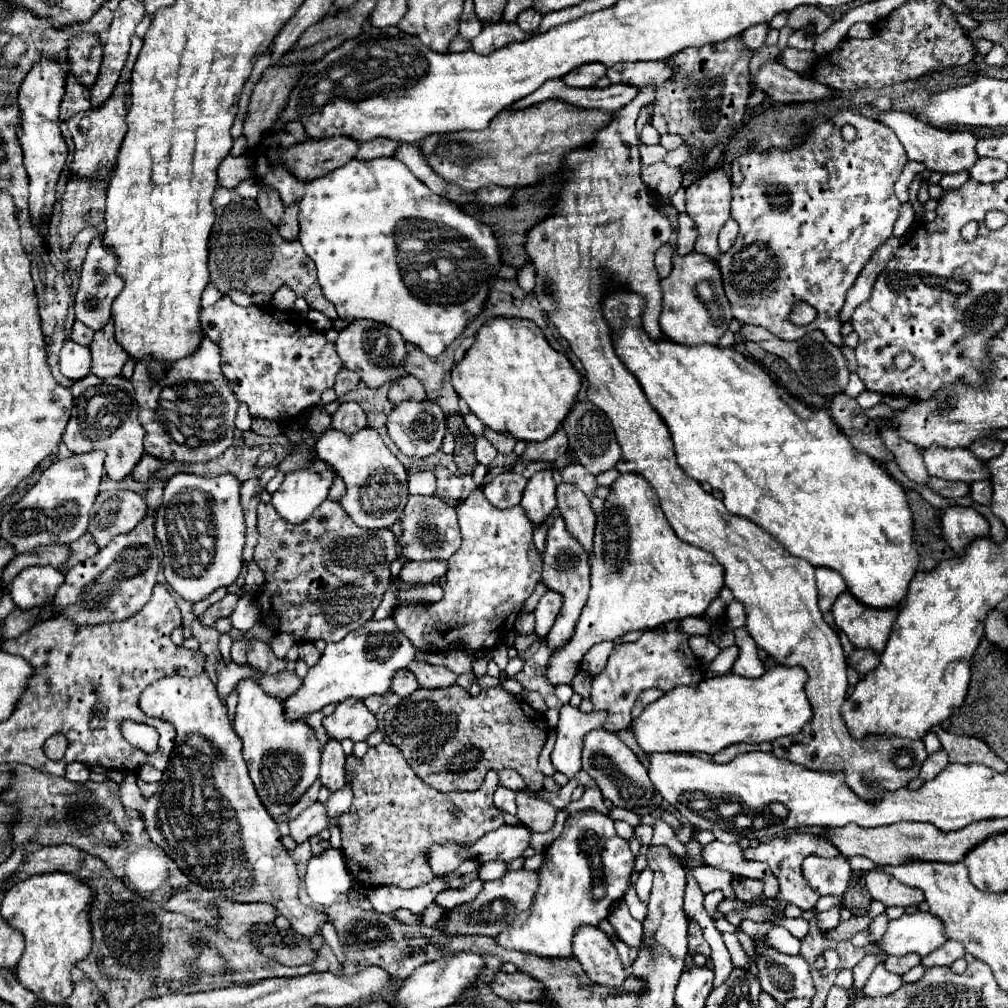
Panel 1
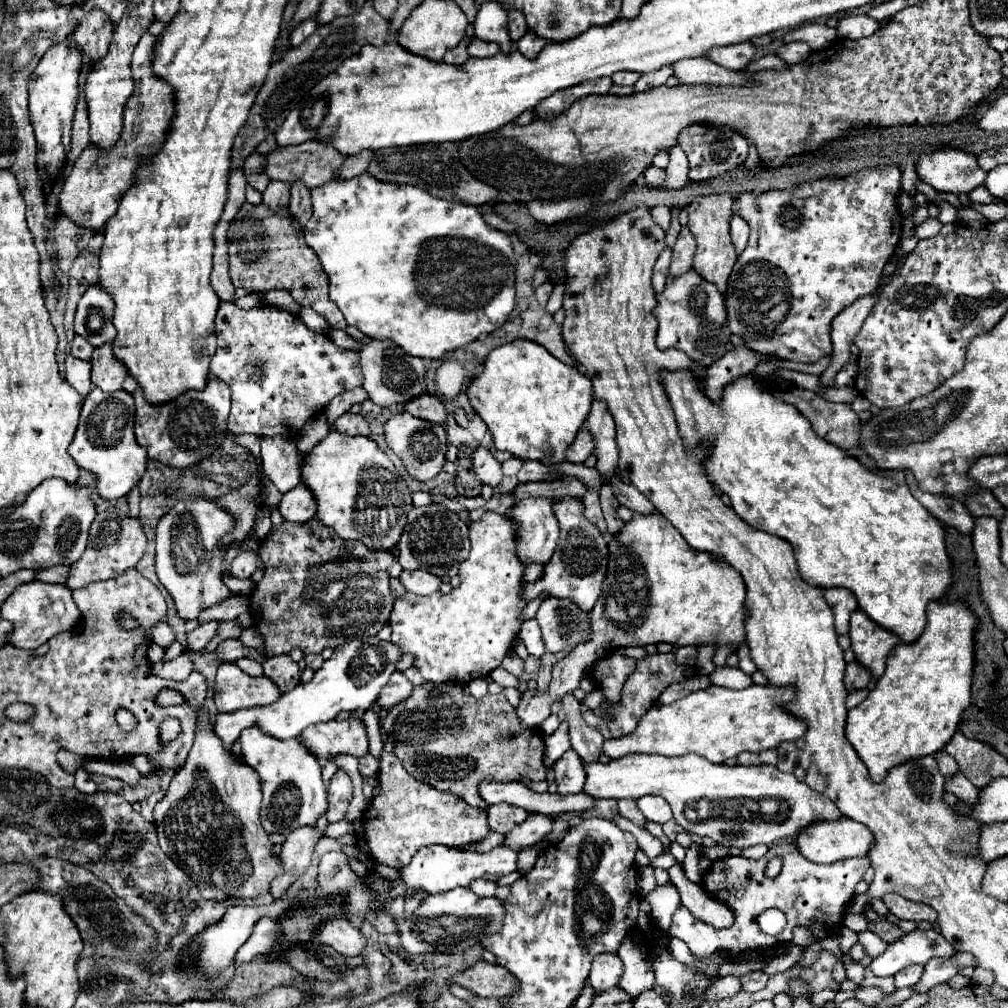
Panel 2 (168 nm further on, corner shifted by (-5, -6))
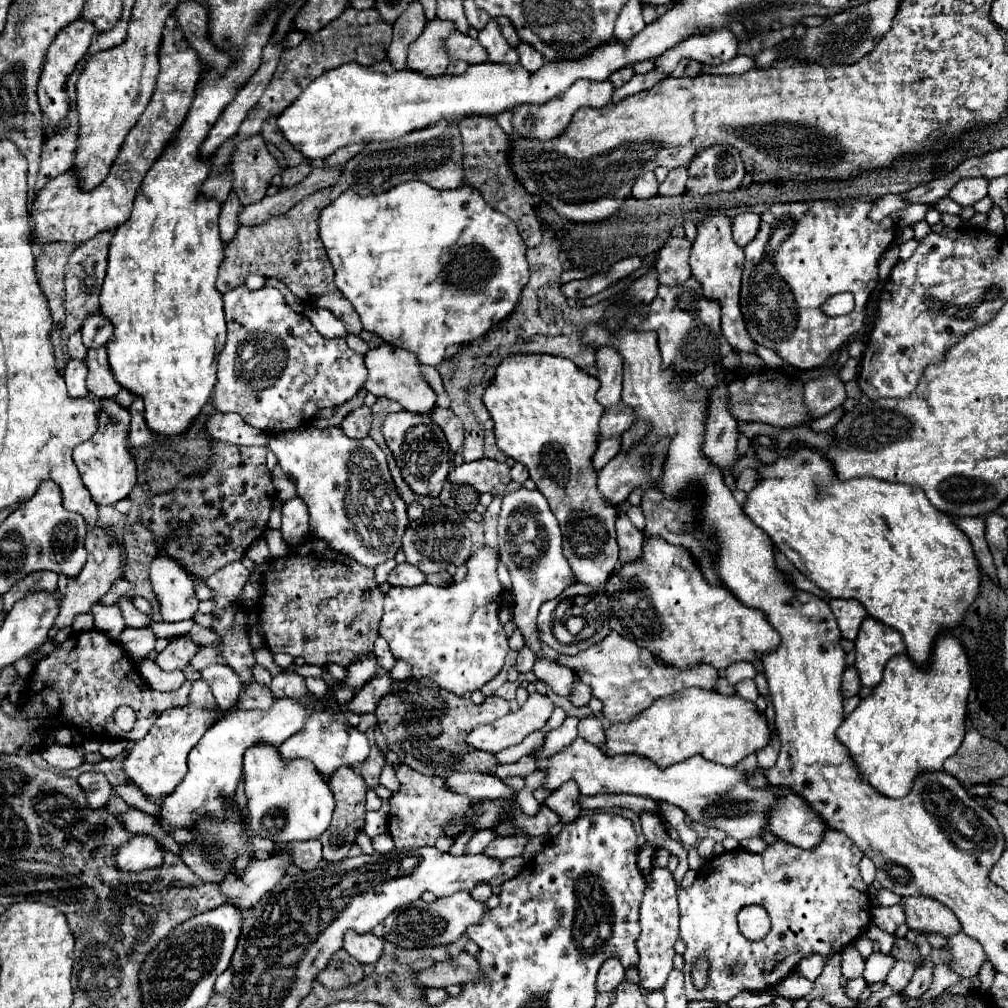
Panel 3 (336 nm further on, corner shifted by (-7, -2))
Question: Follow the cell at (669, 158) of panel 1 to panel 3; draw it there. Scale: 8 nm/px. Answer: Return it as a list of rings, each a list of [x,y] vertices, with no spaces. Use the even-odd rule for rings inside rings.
[[[645,172],[645,174],[633,184],[631,196],[633,196],[633,198],[639,198],[639,200],[649,200],[649,198],[657,196],[657,188],[659,188],[659,184],[657,184],[653,172]]]

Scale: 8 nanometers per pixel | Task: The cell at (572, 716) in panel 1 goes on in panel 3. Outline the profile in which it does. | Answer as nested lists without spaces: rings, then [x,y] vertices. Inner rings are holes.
[[[565,782],[559,790],[555,790],[545,804],[559,814],[563,824],[569,824],[573,820],[577,820],[577,816],[581,814],[581,806],[579,806],[579,788],[575,786],[575,782]]]

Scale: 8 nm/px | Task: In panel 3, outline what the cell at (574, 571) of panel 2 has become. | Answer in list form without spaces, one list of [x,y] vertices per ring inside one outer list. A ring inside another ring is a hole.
[[[517,354],[515,358],[505,358],[501,362],[495,382],[491,382],[483,394],[483,402],[495,422],[499,450],[503,450],[515,462],[527,466],[529,478],[547,498],[553,514],[559,520],[563,552],[565,558],[569,558],[577,580],[595,586],[595,590],[603,588],[619,560],[619,546],[615,536],[615,520],[619,510],[597,490],[597,470],[591,466],[591,458],[599,444],[599,420],[605,412],[605,408],[595,400],[597,390],[599,380],[583,372],[573,362],[551,358],[549,354]]]

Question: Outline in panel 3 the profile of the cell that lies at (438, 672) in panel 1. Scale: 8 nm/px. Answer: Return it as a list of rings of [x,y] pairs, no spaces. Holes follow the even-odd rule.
[[[397,660],[395,668],[393,668],[393,670],[389,670],[389,676],[391,676],[391,678],[395,678],[395,680],[405,680],[407,676],[411,676],[411,666],[409,666],[407,662]]]

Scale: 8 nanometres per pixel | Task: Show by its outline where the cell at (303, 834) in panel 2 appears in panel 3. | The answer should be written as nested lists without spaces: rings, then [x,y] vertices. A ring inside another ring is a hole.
[[[287,854],[269,856],[265,860],[249,862],[241,872],[237,868],[231,868],[227,872],[227,878],[219,884],[219,892],[227,898],[229,904],[233,904],[239,910],[247,910],[259,902],[279,878],[285,876],[285,868],[291,864]]]

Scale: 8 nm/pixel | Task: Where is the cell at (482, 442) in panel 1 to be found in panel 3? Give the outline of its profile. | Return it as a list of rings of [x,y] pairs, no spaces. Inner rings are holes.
[[[479,460],[479,462],[465,462],[463,466],[455,466],[449,474],[451,484],[467,484],[479,494],[489,492],[493,496],[505,494],[507,484],[511,482],[509,466],[495,460]]]

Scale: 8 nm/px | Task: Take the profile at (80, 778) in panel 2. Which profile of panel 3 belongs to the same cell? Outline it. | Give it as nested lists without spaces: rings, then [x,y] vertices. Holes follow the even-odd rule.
[[[85,772],[77,778],[77,784],[87,794],[87,802],[93,810],[105,806],[111,798],[111,792],[113,792],[111,784],[107,782],[107,778],[101,772]]]

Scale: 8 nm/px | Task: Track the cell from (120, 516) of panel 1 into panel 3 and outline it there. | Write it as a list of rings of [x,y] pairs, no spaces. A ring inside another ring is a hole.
[[[105,528],[89,530],[87,540],[85,540],[85,548],[87,548],[87,564],[83,566],[79,578],[75,578],[75,582],[69,582],[67,578],[59,576],[57,594],[61,594],[61,600],[59,600],[59,614],[57,614],[57,620],[55,620],[55,626],[53,626],[55,630],[67,628],[67,626],[73,624],[73,620],[79,614],[91,612],[93,604],[97,604],[101,600],[101,596],[107,594],[107,590],[111,588],[115,578],[121,576],[121,552],[123,552],[123,546],[117,546],[113,542],[113,538],[111,538],[111,534]]]

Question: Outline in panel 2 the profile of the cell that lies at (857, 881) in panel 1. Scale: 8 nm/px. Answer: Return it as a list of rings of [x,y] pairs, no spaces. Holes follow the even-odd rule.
[[[867,906],[867,908],[863,910],[863,914],[865,914],[865,918],[867,918],[867,930],[875,932],[875,934],[877,934],[879,938],[883,938],[887,944],[891,944],[891,942],[895,942],[895,938],[901,938],[901,936],[903,936],[903,932],[901,932],[901,928],[899,928],[897,924],[891,924],[885,916],[877,914],[871,906]]]

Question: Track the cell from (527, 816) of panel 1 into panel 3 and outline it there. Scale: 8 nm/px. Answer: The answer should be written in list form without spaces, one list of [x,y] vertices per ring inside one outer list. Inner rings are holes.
[[[495,838],[483,850],[483,854],[493,858],[493,860],[507,860],[507,858],[513,858],[513,856],[521,856],[527,840],[529,838]]]

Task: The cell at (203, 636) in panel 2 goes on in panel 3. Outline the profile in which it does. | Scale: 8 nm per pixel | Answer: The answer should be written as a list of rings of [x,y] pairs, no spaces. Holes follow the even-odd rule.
[[[177,638],[177,640],[169,642],[163,652],[157,654],[155,662],[157,662],[157,666],[159,666],[161,670],[165,670],[165,672],[183,670],[197,652],[199,652],[199,646],[197,646],[193,640]]]

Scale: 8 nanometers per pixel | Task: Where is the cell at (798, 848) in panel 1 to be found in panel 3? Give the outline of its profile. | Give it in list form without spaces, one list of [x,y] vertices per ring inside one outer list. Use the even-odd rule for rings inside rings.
[[[827,830],[823,834],[823,840],[811,850],[803,850],[777,840],[761,854],[751,854],[745,850],[741,852],[741,848],[737,848],[733,852],[723,852],[707,860],[699,868],[695,884],[689,890],[679,890],[679,934],[687,944],[687,950],[683,954],[687,1000],[729,1002],[741,992],[765,992],[787,978],[801,960],[819,954],[825,962],[829,962],[845,946],[855,942],[871,924],[871,900],[867,884],[859,874],[861,858],[863,852],[851,842],[851,838],[847,838],[847,834]],[[747,904],[759,904],[771,916],[771,930],[761,942],[747,940],[737,928],[737,912]],[[695,958],[707,958],[711,962],[711,982],[707,982],[703,990],[695,990],[691,982],[691,966]]]

